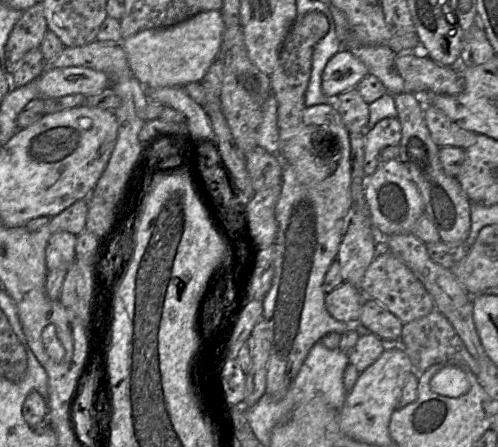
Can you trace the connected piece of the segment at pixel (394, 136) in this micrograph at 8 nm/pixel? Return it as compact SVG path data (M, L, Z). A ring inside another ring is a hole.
M385 118L372 129L367 129L364 137L363 171L368 177L373 175L380 163L378 154L387 146L399 146L401 142L401 123L396 118Z

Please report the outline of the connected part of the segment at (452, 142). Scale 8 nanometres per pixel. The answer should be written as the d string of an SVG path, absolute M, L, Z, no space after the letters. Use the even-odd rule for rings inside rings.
M423 104L423 109L431 138L439 147L466 149L477 141L477 134L462 128L432 104Z

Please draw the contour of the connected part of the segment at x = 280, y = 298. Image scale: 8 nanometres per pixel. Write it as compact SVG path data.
M330 104L306 107L303 123L327 128L335 135L341 157L329 177L310 184L301 183L293 167L282 160L282 192L275 207L278 225L274 241L275 274L272 287L263 299L263 318L272 331L266 384L266 392L271 395L284 395L311 348L324 335L329 332L343 334L360 329L359 320L343 322L329 314L325 305L326 293L323 290L325 275L330 265L337 260L353 206L349 132L337 110Z

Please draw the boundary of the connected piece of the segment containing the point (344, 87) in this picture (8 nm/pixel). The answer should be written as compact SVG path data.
M341 48L330 58L323 70L322 92L327 97L337 97L356 88L357 84L369 74L365 64L351 50Z

